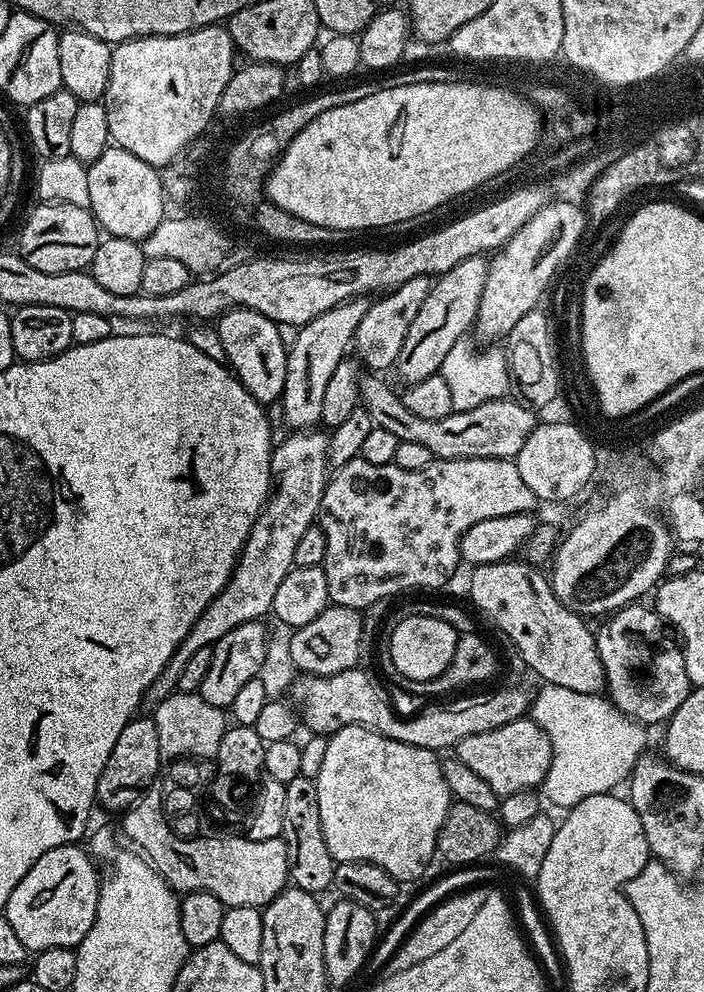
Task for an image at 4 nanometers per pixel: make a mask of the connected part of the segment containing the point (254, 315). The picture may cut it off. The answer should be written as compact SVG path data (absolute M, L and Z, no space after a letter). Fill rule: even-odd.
M230 308L214 324L218 338L222 338L222 350L226 350L226 363L242 382L244 389L259 404L275 405L286 386L286 362L288 344L281 325L275 324L266 314L249 308Z

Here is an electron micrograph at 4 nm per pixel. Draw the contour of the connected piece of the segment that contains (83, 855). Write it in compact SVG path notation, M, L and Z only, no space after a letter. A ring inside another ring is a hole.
M61 842L56 848L45 848L44 853L28 866L26 878L22 878L18 886L14 886L2 910L2 916L10 922L10 926L14 926L22 946L26 946L29 953L35 954L47 948L75 949L82 942L82 938L86 938L98 910L102 879L101 873L96 873L92 863L93 857L83 847L72 842Z

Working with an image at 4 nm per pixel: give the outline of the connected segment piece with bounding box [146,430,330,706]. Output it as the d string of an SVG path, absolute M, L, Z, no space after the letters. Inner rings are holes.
M296 430L288 435L292 436L273 447L271 493L246 538L226 586L210 601L206 610L202 610L198 622L190 626L190 634L182 638L168 665L158 674L158 678L154 678L146 697L149 705L161 704L176 691L176 683L182 670L186 670L186 662L190 662L198 650L218 643L223 636L230 634L230 630L234 630L234 626L260 620L271 613L274 594L278 594L282 578L286 578L294 567L294 550L298 547L298 541L312 524L317 523L322 494L330 479L328 436L320 430Z

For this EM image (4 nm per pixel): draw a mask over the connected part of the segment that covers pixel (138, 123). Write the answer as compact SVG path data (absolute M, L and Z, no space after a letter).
M212 24L209 28L195 28L173 36L138 36L115 45L110 58L110 82L102 101L106 122L110 122L111 143L115 147L142 158L157 170L171 162L196 136L203 136L212 115L217 115L222 90L230 82L234 71L234 49L227 27Z

